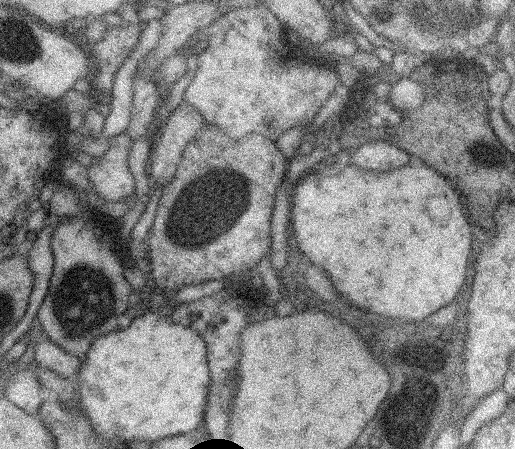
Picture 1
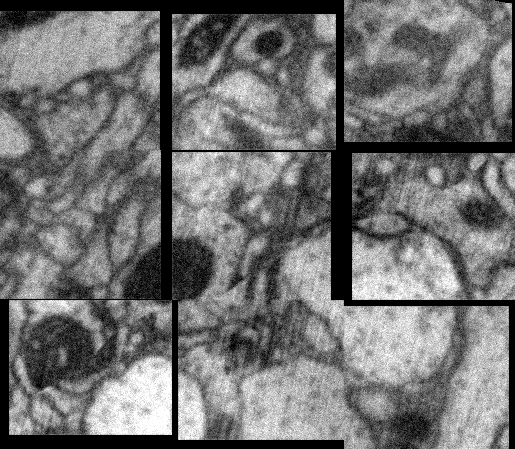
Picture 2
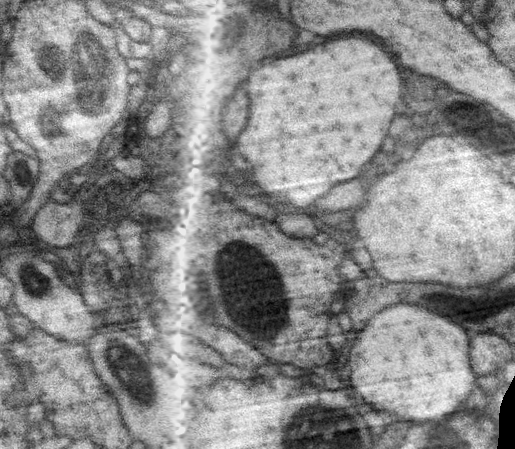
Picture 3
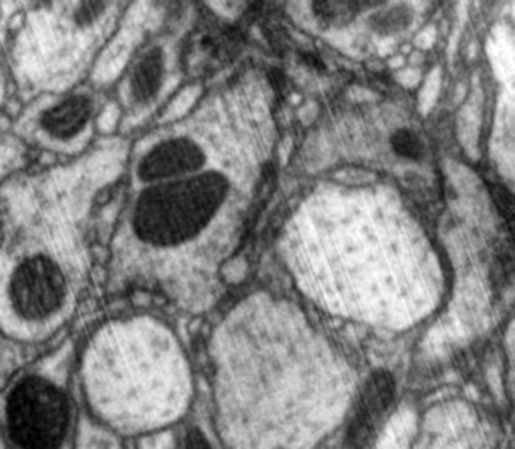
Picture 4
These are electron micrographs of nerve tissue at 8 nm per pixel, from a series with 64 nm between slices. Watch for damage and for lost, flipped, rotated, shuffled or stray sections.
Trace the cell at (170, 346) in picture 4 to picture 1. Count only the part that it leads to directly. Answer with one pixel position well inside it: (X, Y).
(150, 382)

